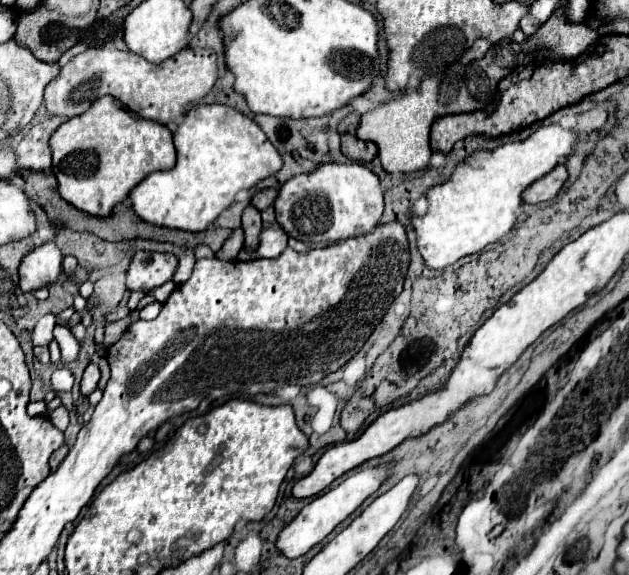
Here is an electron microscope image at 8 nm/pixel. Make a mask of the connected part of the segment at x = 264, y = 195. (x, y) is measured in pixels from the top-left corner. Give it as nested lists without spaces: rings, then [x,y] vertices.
[[[274,187],[260,189],[260,191],[252,197],[252,205],[254,205],[258,211],[262,211],[262,209],[270,207],[270,205],[274,203],[274,199],[276,199],[276,197],[278,197],[278,189],[274,189]]]

